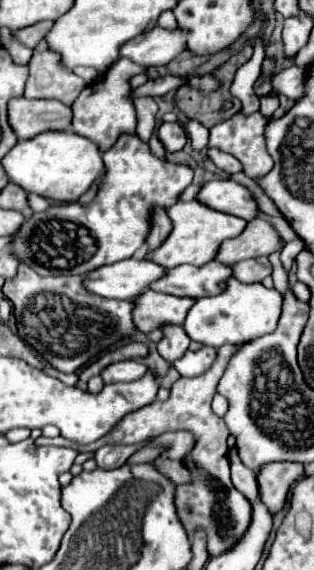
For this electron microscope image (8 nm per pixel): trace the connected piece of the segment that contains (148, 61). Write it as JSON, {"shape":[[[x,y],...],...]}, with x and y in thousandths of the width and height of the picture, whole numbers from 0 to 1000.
{"shape":[[[494,44],[481,54],[398,75],[398,82],[385,82],[385,96],[455,118],[513,118],[596,86],[596,61],[602,54],[583,47],[519,51]]]}

